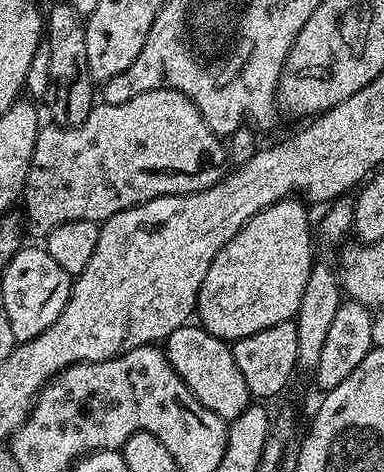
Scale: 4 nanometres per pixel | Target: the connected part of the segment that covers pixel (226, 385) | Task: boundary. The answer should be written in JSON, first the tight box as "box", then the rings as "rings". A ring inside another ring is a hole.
{"box":[165,322,253,420],"rings":[[[188,322],[167,336],[165,351],[167,359],[171,361],[185,386],[193,390],[197,402],[213,410],[213,414],[217,414],[222,420],[235,420],[237,414],[244,412],[253,402],[245,378],[241,375],[241,370],[237,370],[237,362],[233,358],[228,341],[209,334],[202,326]]]}

